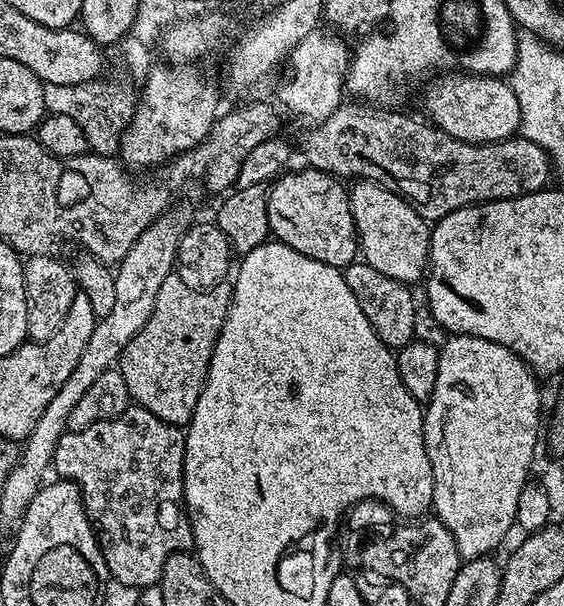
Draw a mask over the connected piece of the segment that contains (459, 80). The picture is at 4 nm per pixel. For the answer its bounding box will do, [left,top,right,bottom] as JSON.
[424,73,521,144]

